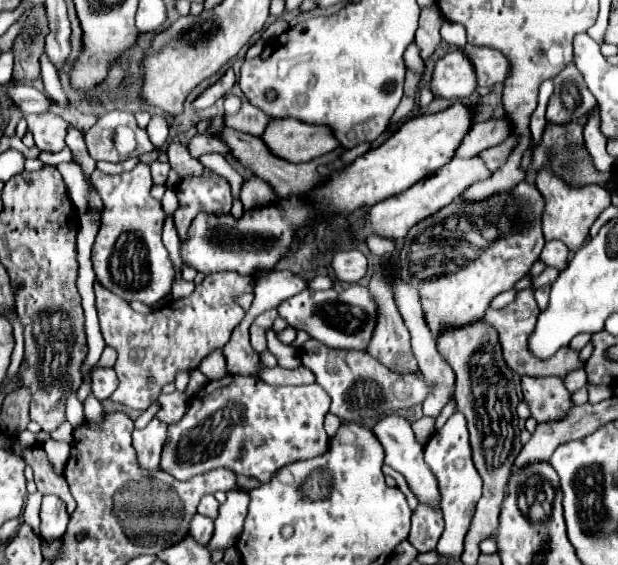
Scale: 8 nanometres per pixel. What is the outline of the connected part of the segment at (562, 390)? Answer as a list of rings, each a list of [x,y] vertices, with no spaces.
[[[522,376],[524,402],[530,408],[530,416],[542,424],[546,420],[562,420],[566,412],[574,406],[572,392],[566,390],[564,380],[558,376],[532,378]]]

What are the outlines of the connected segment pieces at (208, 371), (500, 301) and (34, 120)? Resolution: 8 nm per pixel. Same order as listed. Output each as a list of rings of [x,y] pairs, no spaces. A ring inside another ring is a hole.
[[[214,350],[210,352],[210,356],[206,356],[202,360],[202,364],[198,366],[198,370],[208,378],[208,380],[218,380],[222,378],[228,370],[226,370],[226,360],[224,360],[224,352],[222,350]]]
[[[512,288],[512,290],[506,290],[506,292],[498,294],[490,306],[492,306],[492,308],[504,308],[504,306],[508,306],[510,302],[514,302],[514,296],[516,296],[516,290],[514,290],[514,288]]]
[[[46,112],[46,116],[26,116],[28,128],[34,134],[36,148],[42,152],[60,152],[64,148],[64,136],[68,122],[60,116]]]

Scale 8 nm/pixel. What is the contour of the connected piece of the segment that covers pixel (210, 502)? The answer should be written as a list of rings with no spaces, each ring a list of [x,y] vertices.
[[[204,496],[198,504],[198,514],[204,514],[204,516],[210,516],[212,520],[218,518],[218,500],[214,496]]]

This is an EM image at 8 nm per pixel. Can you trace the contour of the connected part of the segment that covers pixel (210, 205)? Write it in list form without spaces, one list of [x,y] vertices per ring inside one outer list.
[[[206,172],[204,176],[184,178],[176,186],[176,196],[180,206],[174,212],[174,222],[182,238],[186,238],[188,226],[196,214],[226,214],[232,206],[230,184],[212,172]]]

